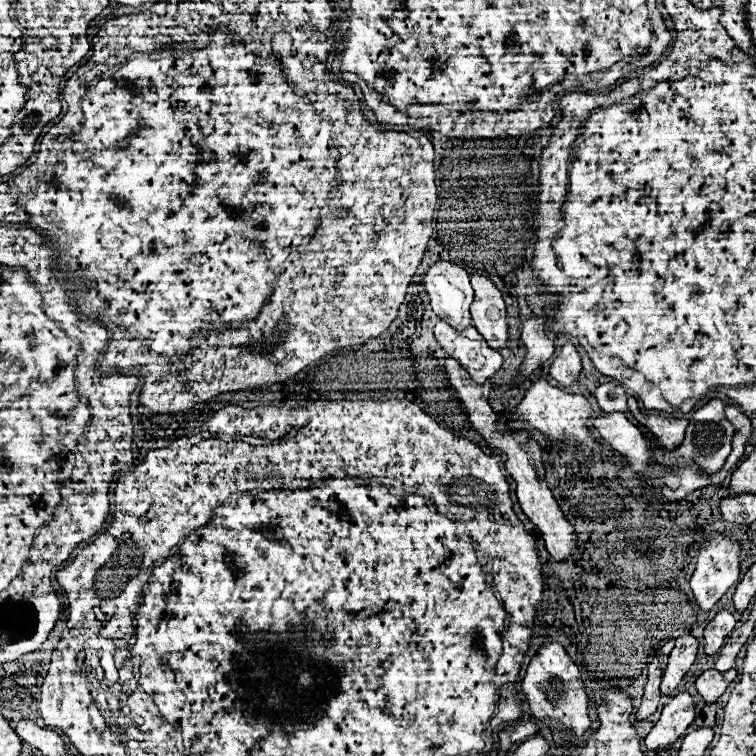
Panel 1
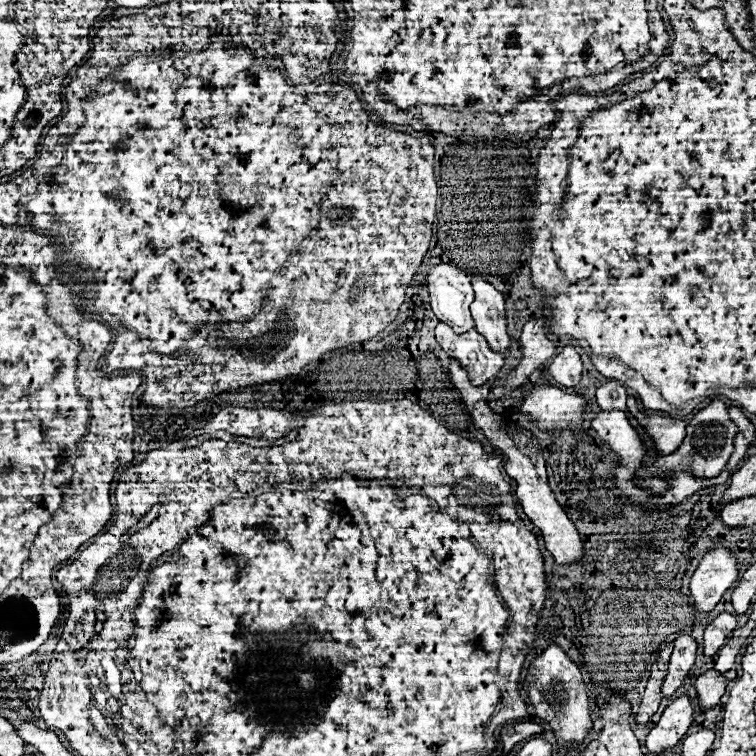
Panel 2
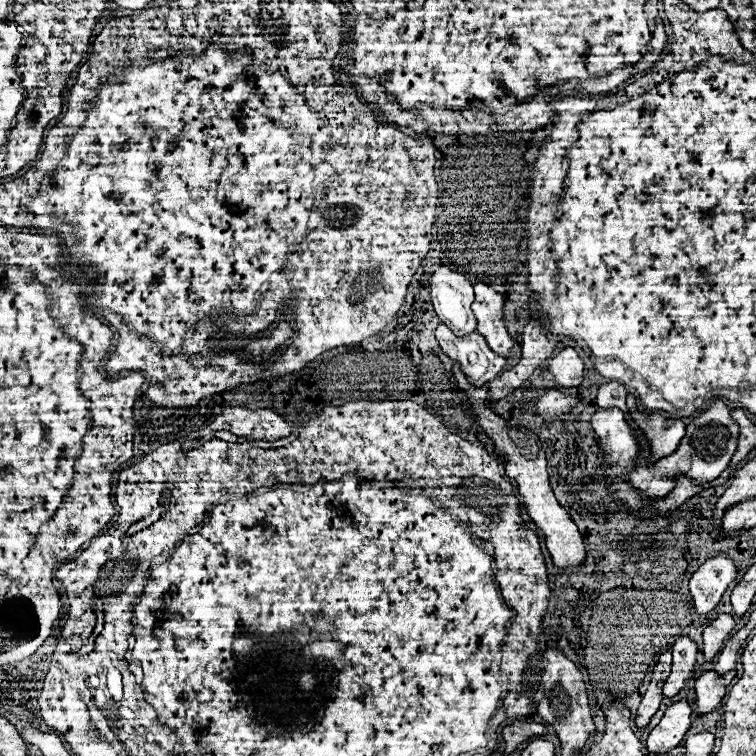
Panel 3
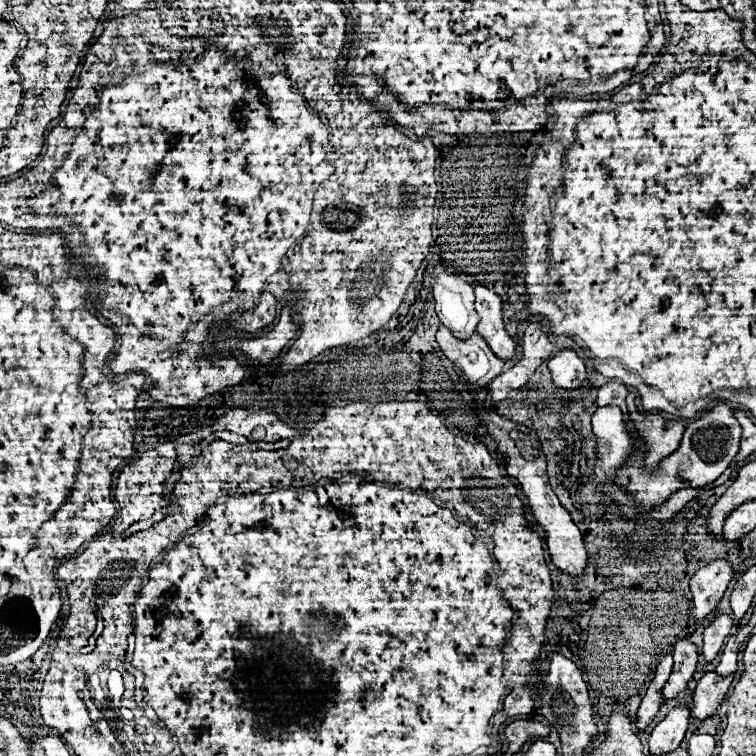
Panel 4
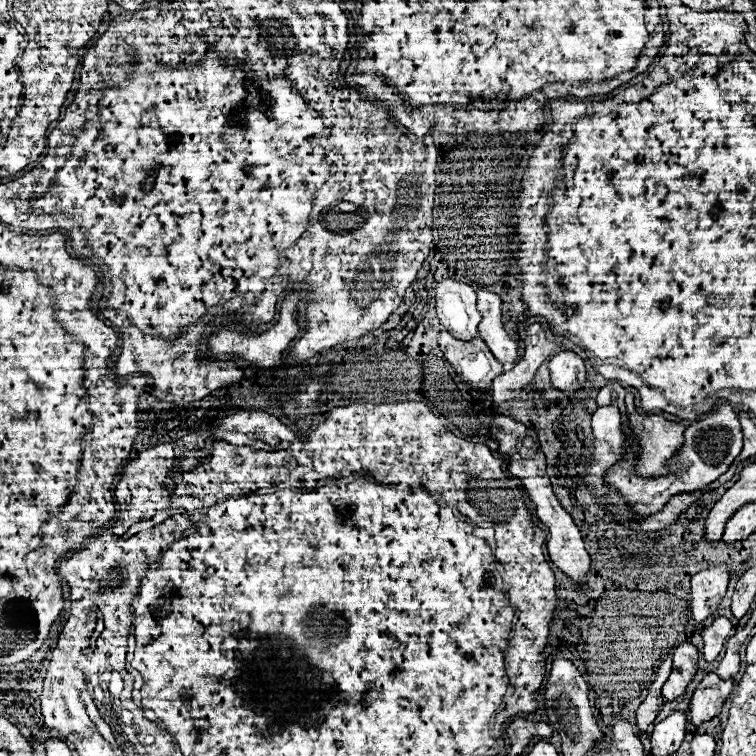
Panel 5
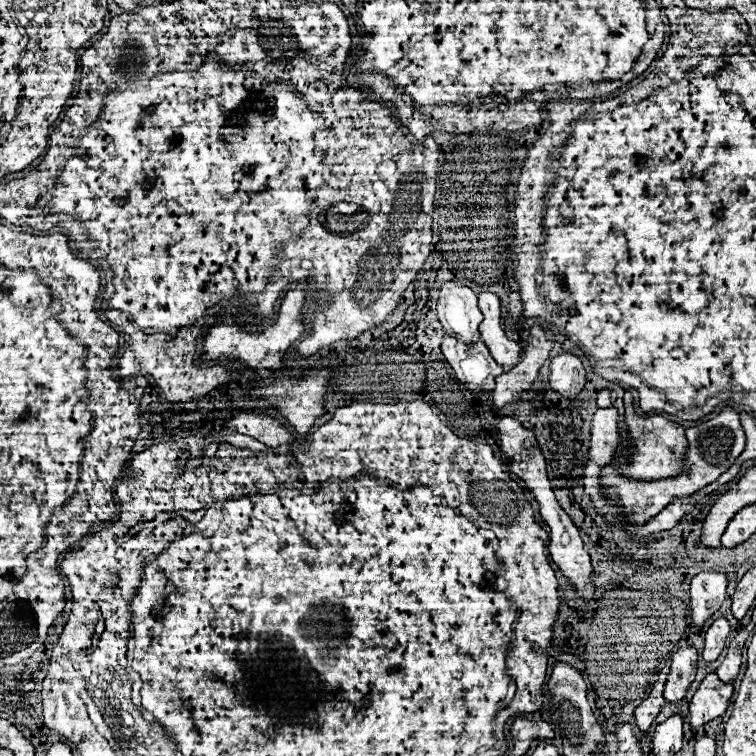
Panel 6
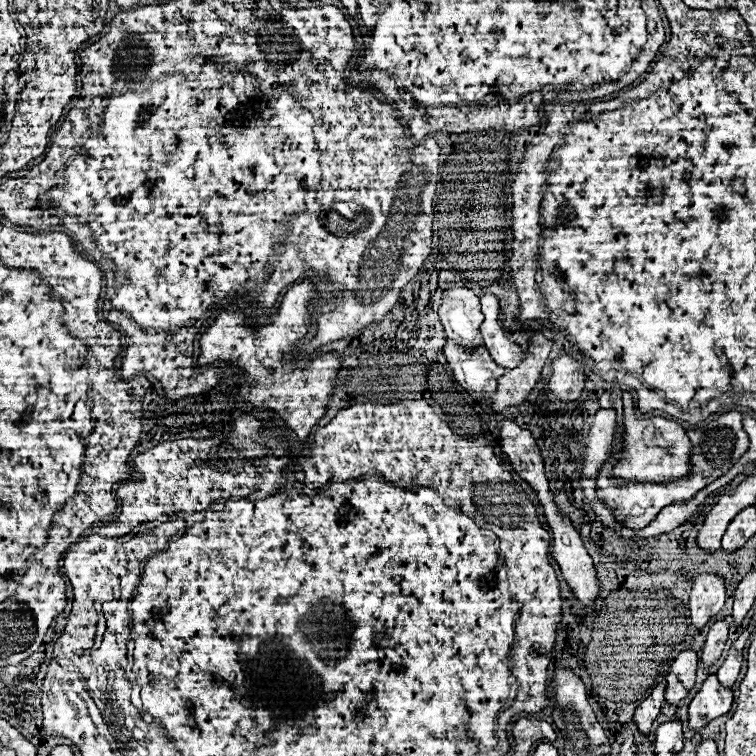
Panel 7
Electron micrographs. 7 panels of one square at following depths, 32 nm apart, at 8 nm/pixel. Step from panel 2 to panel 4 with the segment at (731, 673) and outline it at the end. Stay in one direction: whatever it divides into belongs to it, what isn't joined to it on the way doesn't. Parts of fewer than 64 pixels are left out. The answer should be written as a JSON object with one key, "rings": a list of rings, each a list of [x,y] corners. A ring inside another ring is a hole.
{"rings":[[[706,672],[698,680],[698,686],[694,690],[694,706],[692,706],[694,720],[704,720],[718,712],[722,700],[728,694],[732,678],[734,678],[734,674],[718,676],[716,672]]]}

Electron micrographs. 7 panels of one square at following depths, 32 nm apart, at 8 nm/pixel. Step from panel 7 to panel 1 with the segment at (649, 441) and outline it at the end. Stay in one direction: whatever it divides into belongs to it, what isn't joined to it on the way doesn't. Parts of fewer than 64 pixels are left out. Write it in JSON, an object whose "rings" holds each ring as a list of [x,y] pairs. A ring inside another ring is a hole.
{"rings":[[[628,398],[628,410],[642,426],[646,426],[658,438],[664,450],[674,450],[678,444],[682,444],[688,426],[686,418],[662,418],[656,414],[644,414],[634,398]]]}

